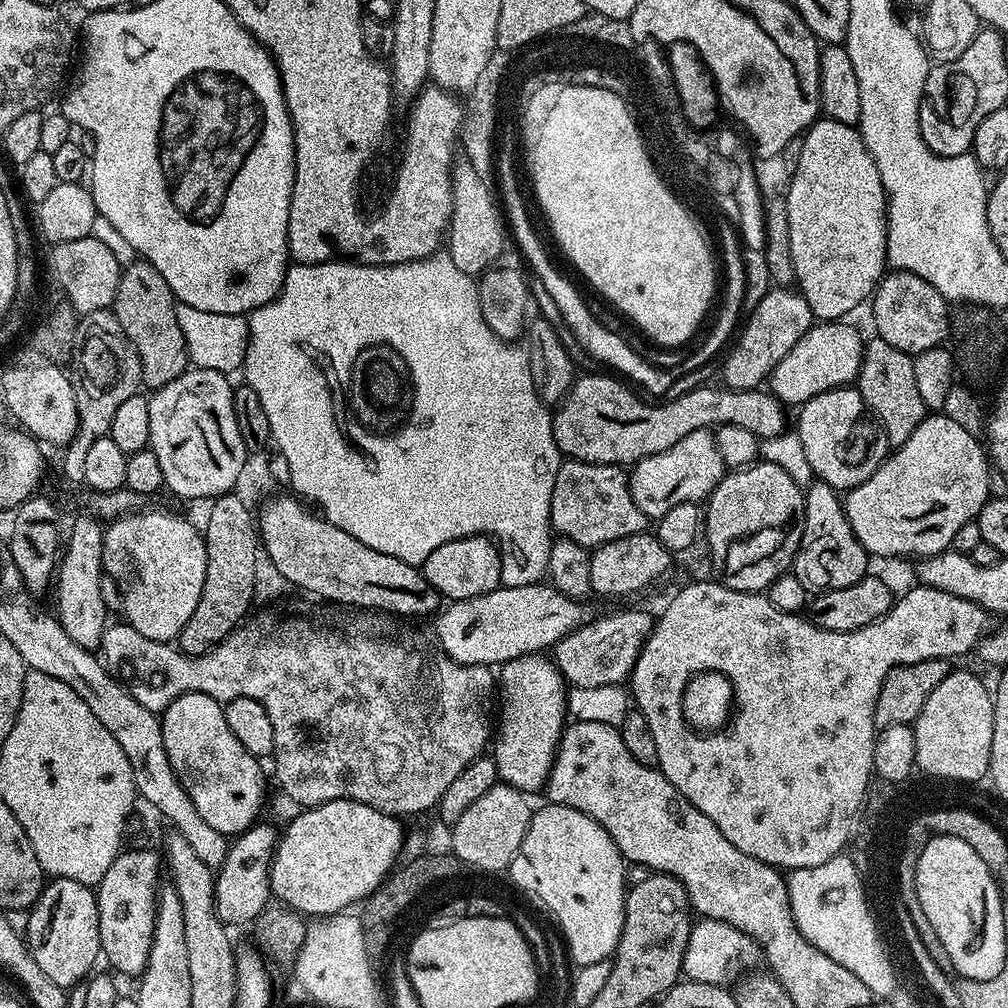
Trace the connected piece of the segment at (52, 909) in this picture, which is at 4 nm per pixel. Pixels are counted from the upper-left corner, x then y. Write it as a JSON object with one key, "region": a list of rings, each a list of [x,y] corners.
{"region":[[[70,878],[49,879],[27,916],[27,945],[34,960],[38,962],[39,969],[51,981],[69,990],[79,985],[97,967],[96,959],[99,961],[102,956],[98,934],[98,906],[95,891],[89,885]]]}

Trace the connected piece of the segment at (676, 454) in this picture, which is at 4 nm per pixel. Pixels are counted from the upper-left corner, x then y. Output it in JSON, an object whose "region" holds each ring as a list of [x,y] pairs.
{"region":[[[699,428],[686,434],[682,442],[674,442],[670,450],[662,450],[631,465],[628,485],[634,506],[642,510],[644,517],[659,518],[681,502],[700,502],[711,496],[724,475],[726,469],[718,454],[715,435],[709,429]]]}

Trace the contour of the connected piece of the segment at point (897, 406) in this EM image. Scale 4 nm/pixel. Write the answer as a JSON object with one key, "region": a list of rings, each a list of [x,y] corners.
{"region":[[[872,338],[864,345],[864,361],[860,367],[858,387],[869,413],[884,429],[889,445],[899,446],[918,430],[924,420],[926,409],[922,394],[918,394],[918,385],[914,379],[914,359],[908,353],[890,346],[890,342]]]}

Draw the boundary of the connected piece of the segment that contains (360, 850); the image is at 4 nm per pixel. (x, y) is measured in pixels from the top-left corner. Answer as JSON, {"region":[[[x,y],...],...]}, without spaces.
{"region":[[[357,800],[326,802],[316,808],[305,808],[299,814],[289,822],[285,832],[283,829],[272,859],[272,895],[281,905],[308,918],[335,916],[351,909],[351,904],[367,901],[397,867],[396,859],[402,856],[406,839],[406,828],[397,817]]]}

